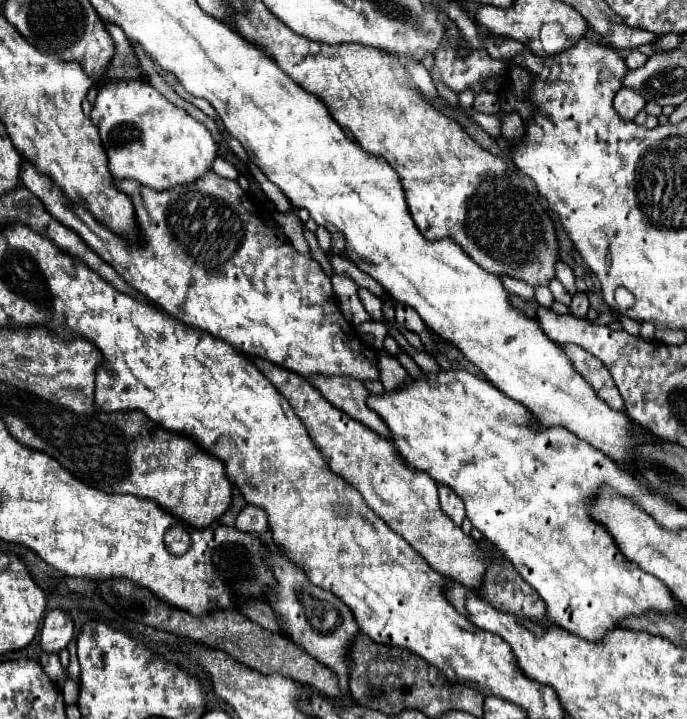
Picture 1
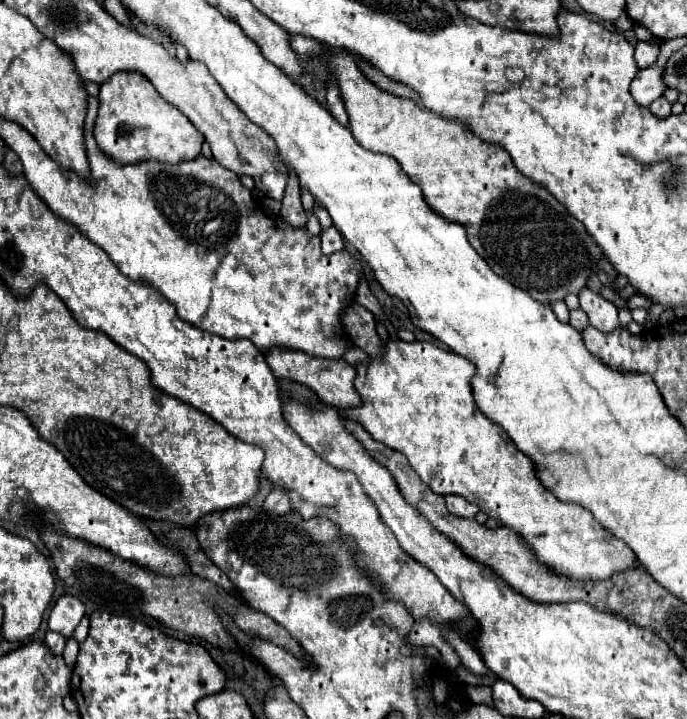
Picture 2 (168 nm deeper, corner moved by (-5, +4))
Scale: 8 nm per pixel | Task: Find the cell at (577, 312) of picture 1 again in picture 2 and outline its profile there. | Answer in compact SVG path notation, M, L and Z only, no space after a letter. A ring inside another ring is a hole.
M577 308L577 310L571 310L569 324L571 324L573 328L577 328L577 330L583 330L583 326L589 324L589 318L587 318L587 314L585 314L581 308Z

